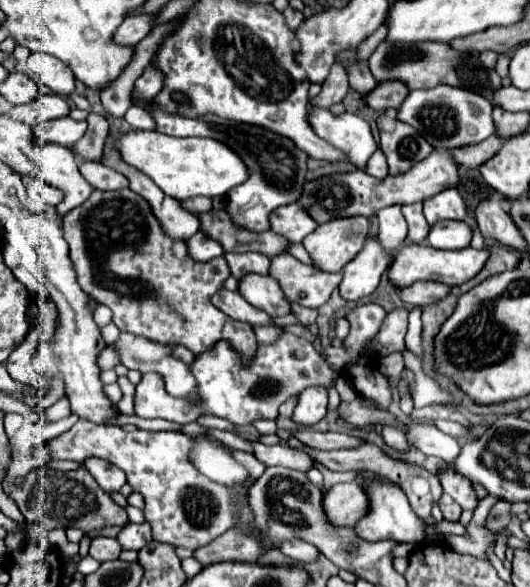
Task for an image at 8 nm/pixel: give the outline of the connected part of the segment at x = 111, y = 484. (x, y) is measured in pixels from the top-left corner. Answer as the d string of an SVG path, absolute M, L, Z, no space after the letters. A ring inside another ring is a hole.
M90 457L88 461L84 461L84 467L92 473L100 489L104 489L104 493L118 493L120 487L126 483L126 477L120 469L98 457Z

